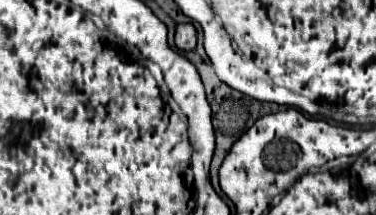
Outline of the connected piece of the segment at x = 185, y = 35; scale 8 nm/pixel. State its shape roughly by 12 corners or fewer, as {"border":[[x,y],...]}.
{"border":[[191,23],[177,25],[175,45],[193,51],[197,31]]}

